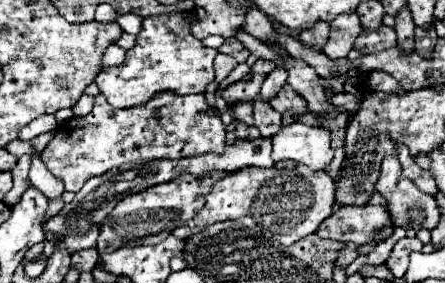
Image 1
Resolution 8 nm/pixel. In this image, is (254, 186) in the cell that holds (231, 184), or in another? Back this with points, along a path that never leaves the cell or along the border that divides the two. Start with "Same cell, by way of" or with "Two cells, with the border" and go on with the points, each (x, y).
Same cell, by way of (243, 184)

